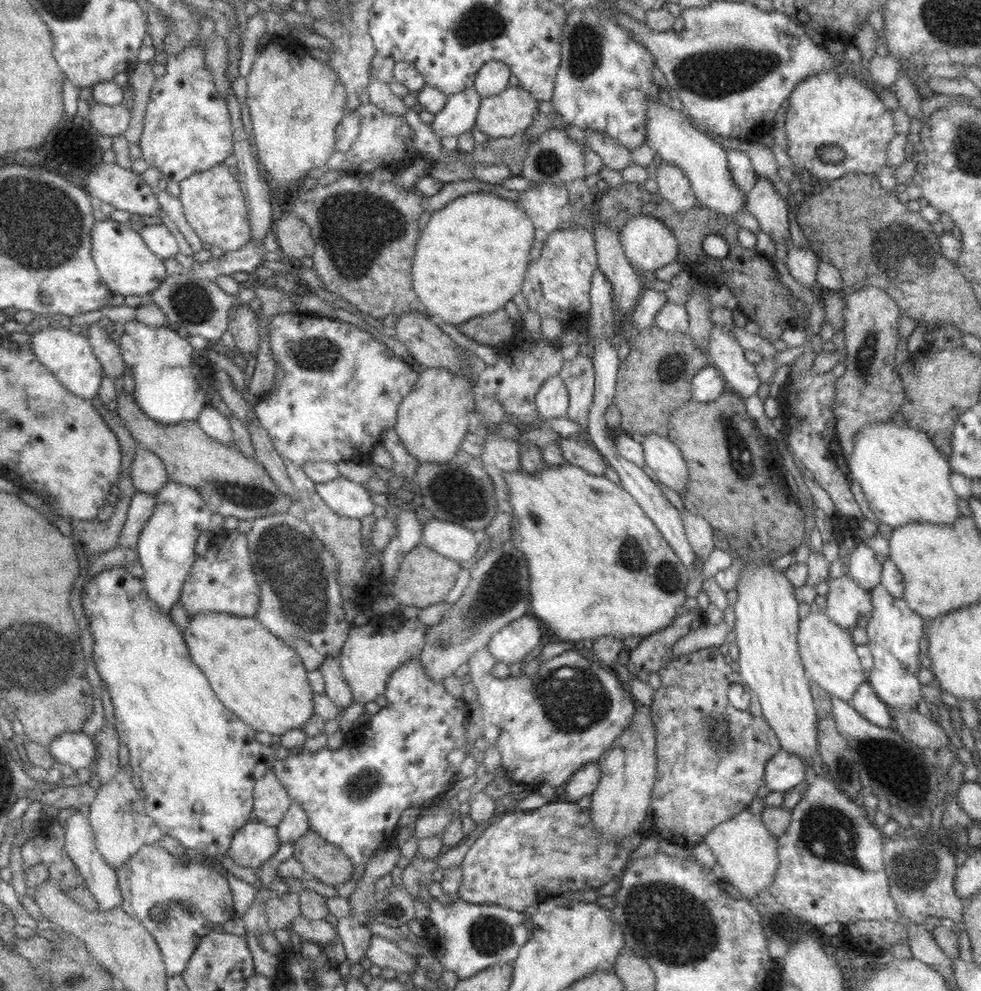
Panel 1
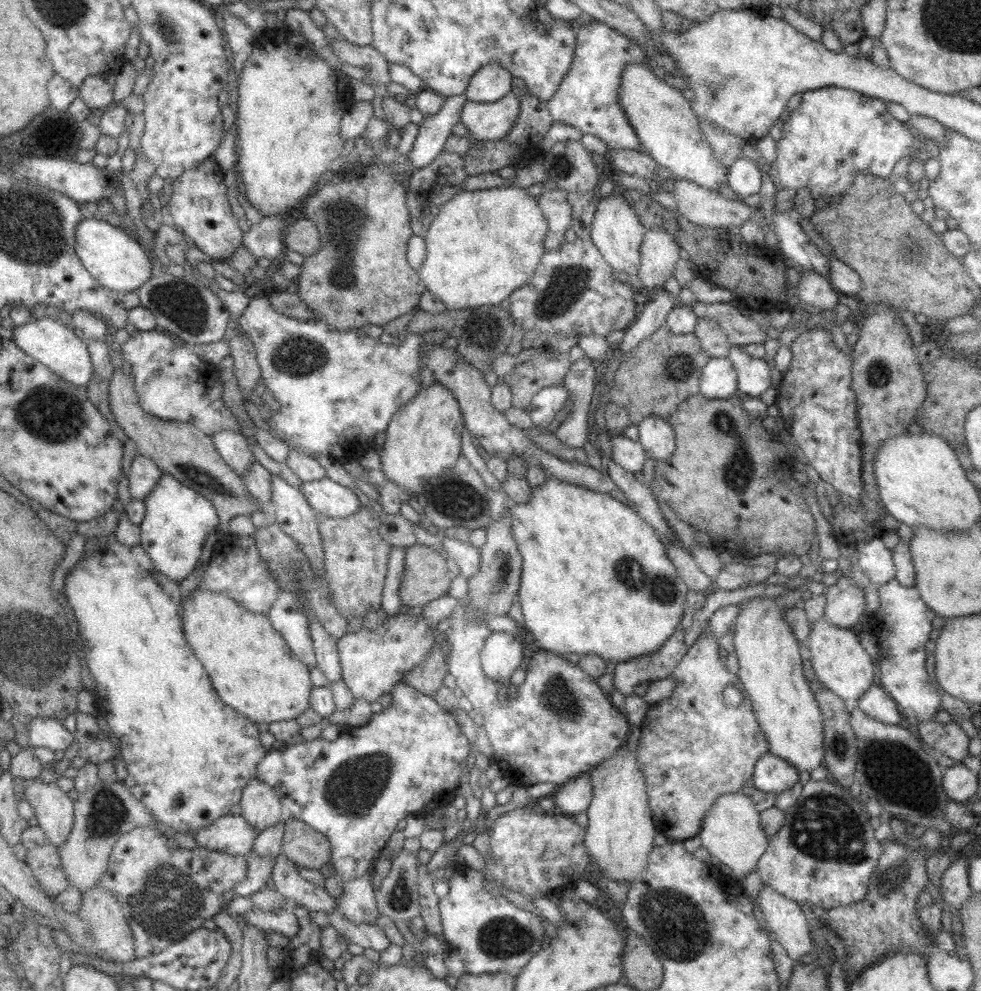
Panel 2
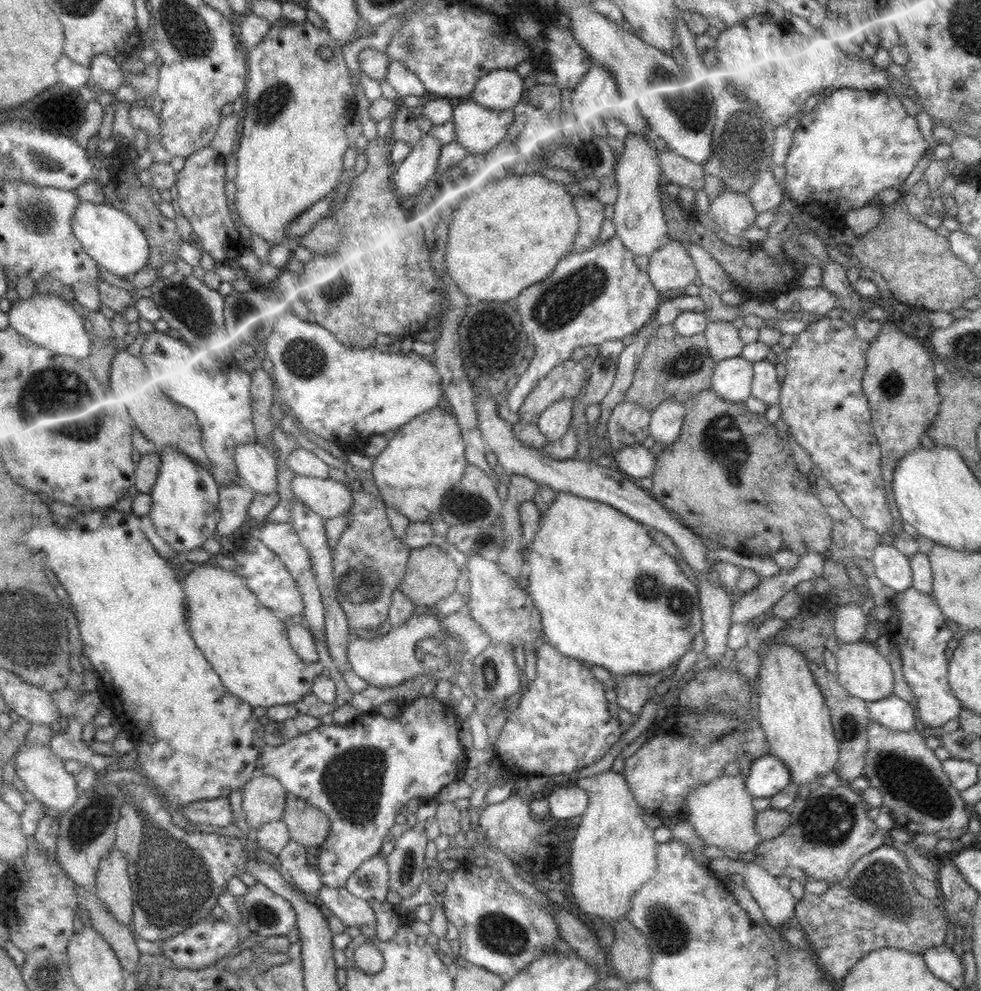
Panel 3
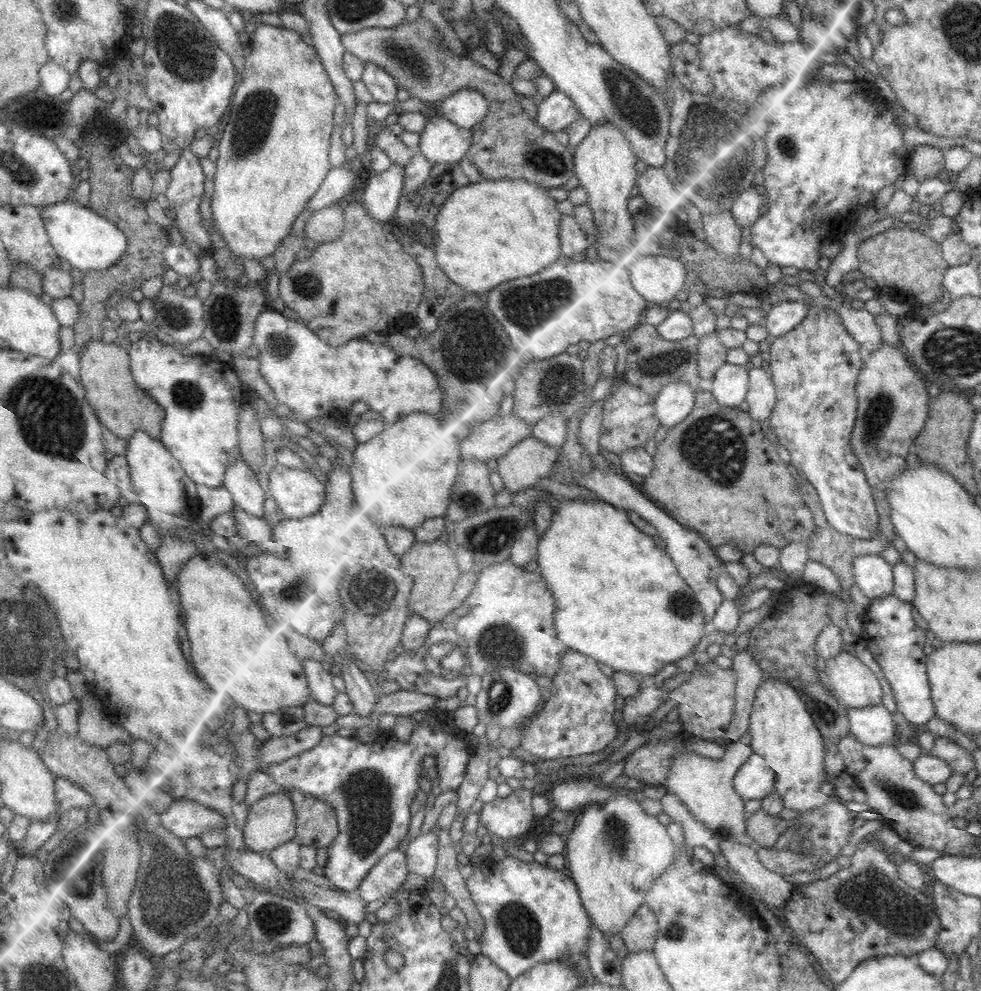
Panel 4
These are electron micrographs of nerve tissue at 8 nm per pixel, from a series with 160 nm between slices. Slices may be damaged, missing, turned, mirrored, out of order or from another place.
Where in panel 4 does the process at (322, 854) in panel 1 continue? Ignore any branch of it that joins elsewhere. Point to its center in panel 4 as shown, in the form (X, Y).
(317, 821)

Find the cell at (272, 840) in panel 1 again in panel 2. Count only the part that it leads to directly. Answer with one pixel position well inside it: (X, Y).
(231, 834)

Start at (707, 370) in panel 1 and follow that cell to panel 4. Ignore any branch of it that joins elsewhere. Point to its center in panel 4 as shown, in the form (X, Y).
(729, 386)

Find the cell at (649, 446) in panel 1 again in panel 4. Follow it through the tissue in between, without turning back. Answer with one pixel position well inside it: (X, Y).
(676, 401)

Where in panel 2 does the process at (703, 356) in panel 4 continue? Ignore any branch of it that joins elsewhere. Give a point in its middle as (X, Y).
(711, 339)

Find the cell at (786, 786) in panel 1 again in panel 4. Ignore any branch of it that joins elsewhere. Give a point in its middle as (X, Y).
(754, 778)

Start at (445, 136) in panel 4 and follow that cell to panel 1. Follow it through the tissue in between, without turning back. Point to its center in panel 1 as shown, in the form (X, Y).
(510, 113)

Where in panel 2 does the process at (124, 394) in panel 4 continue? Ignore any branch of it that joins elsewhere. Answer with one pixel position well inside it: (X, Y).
(178, 449)

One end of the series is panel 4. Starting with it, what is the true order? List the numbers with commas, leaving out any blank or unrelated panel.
4, 3, 2, 1

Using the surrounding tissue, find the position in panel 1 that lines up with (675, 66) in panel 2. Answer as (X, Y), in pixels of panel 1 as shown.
(668, 65)

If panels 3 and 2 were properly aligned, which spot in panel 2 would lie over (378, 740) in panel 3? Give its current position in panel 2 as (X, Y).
(374, 750)

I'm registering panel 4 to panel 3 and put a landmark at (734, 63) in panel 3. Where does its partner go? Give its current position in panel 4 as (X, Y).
(707, 65)

